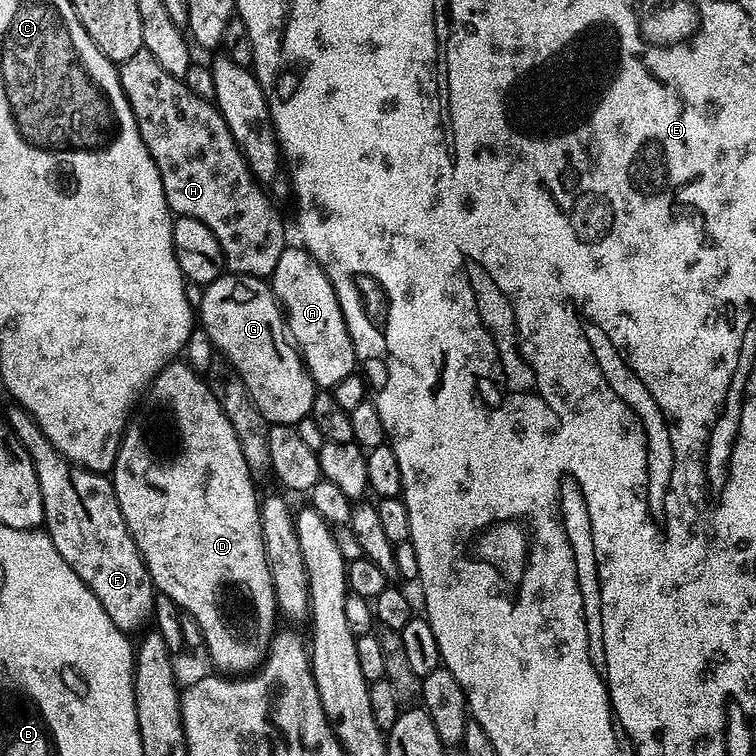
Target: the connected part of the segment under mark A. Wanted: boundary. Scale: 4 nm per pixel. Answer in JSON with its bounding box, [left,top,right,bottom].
[270,247,357,390]

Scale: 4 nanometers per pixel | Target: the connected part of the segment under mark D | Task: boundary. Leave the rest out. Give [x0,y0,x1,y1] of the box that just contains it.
[110,362,278,674]

